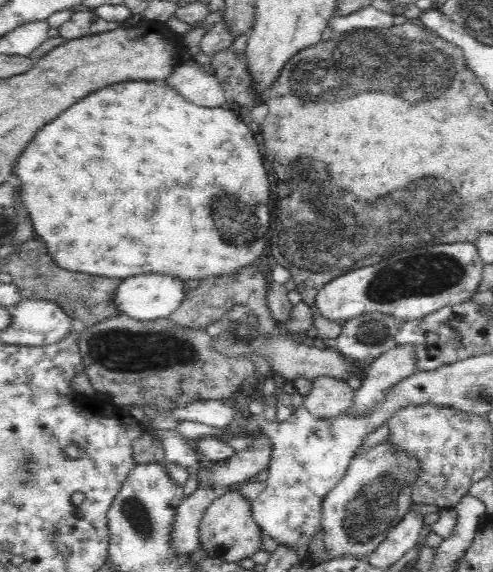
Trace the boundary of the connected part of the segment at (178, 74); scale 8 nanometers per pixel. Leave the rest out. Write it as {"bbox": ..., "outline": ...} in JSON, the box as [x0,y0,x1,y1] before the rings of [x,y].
{"bbox":[164,60,227,107],"outline":[[[195,60],[178,65],[164,82],[191,103],[203,107],[227,106],[223,88],[215,75],[203,71]]]}

